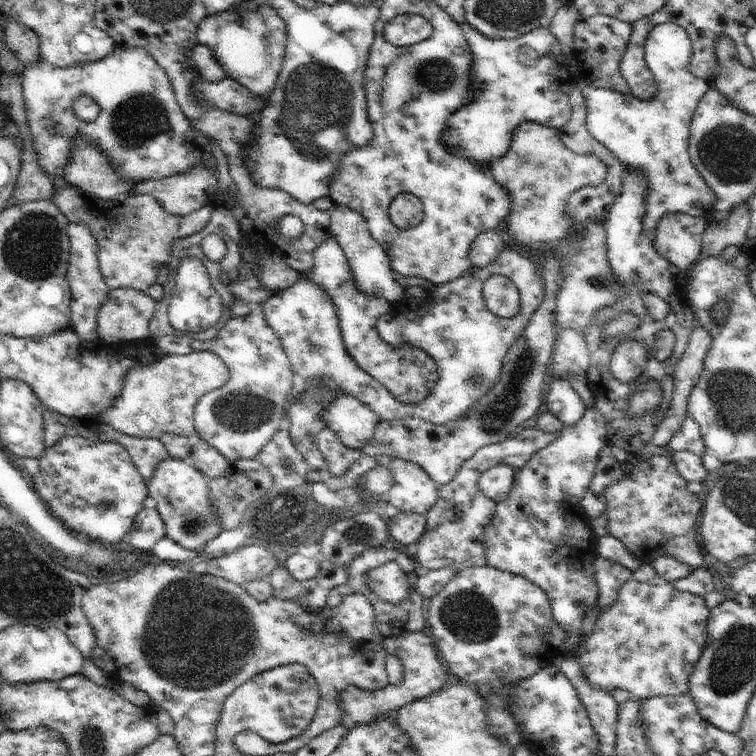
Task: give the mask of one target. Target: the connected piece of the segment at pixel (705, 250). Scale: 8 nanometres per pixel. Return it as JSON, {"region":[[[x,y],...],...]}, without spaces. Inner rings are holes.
{"region":[[[749,205],[737,206],[719,225],[710,222],[704,233],[699,258],[720,257],[722,251],[731,244],[742,247],[747,242],[750,223]]]}

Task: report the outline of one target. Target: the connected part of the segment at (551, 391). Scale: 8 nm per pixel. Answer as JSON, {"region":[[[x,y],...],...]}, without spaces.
{"region":[[[562,377],[548,378],[546,406],[564,426],[574,426],[582,418],[587,406],[570,385],[568,379]]]}

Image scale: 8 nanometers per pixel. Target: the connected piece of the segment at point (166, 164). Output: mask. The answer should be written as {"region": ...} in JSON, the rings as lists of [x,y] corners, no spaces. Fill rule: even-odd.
{"region":[[[115,46],[115,49],[107,54],[102,60],[82,65],[81,67],[55,67],[48,64],[46,61],[38,61],[37,63],[27,66],[22,75],[22,86],[23,86],[23,102],[25,104],[26,116],[30,127],[32,138],[34,139],[35,151],[38,153],[40,166],[43,171],[46,171],[51,178],[52,175],[62,175],[65,169],[66,163],[69,159],[69,152],[72,151],[73,144],[78,139],[92,139],[98,146],[99,151],[103,152],[103,155],[107,156],[107,159],[111,160],[111,167],[123,178],[132,179],[137,183],[147,181],[148,179],[159,179],[162,177],[171,177],[172,175],[178,175],[180,173],[186,174],[194,167],[198,165],[209,165],[210,167],[216,167],[216,158],[212,153],[212,146],[208,142],[208,138],[204,136],[198,129],[195,129],[191,122],[186,118],[183,113],[181,106],[175,97],[175,92],[170,80],[170,77],[166,74],[166,71],[160,63],[145,49],[142,47],[130,47],[126,48],[123,46]],[[80,95],[91,96],[101,108],[99,115],[92,122],[84,122],[79,119],[75,112],[72,111],[72,104],[74,104]]]}

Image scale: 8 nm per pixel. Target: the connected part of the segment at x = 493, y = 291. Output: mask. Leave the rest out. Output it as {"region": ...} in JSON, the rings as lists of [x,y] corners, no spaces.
{"region":[[[502,275],[489,276],[483,284],[485,305],[491,313],[502,318],[510,318],[519,309],[519,290],[509,278]]]}

